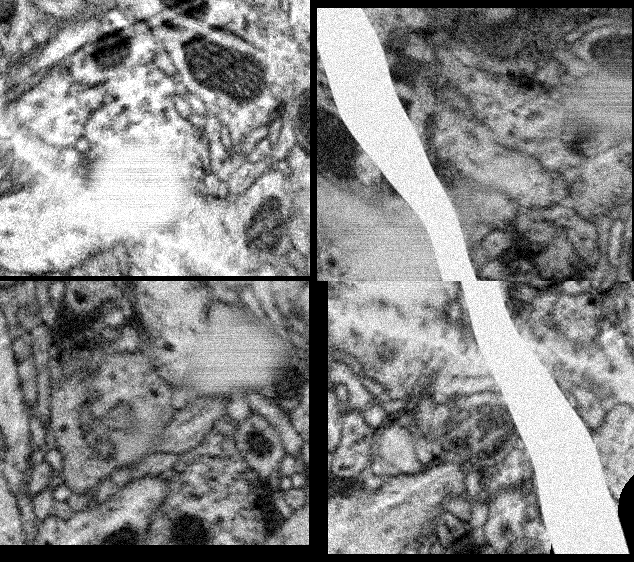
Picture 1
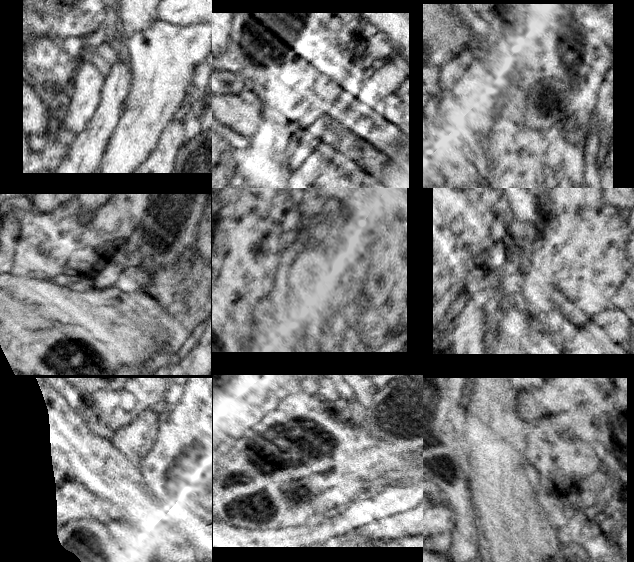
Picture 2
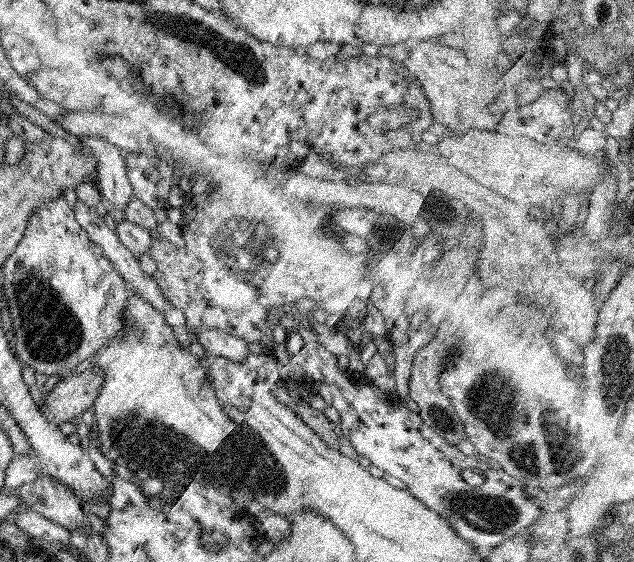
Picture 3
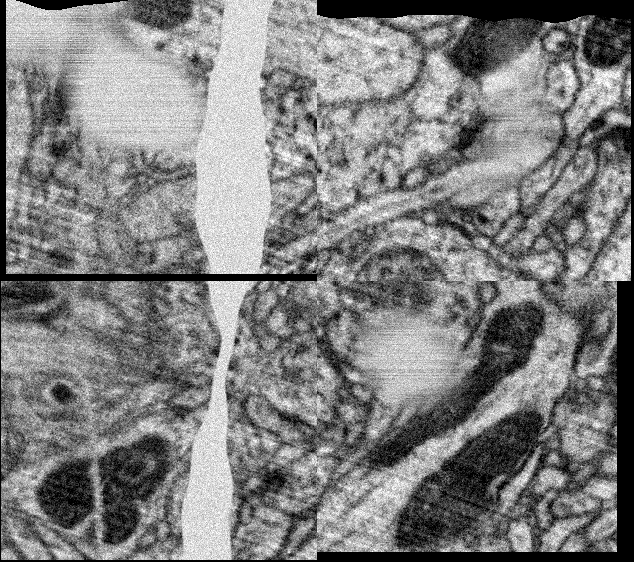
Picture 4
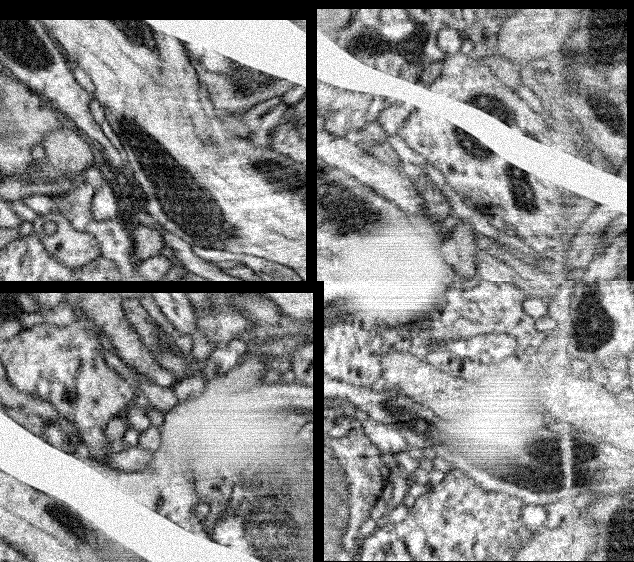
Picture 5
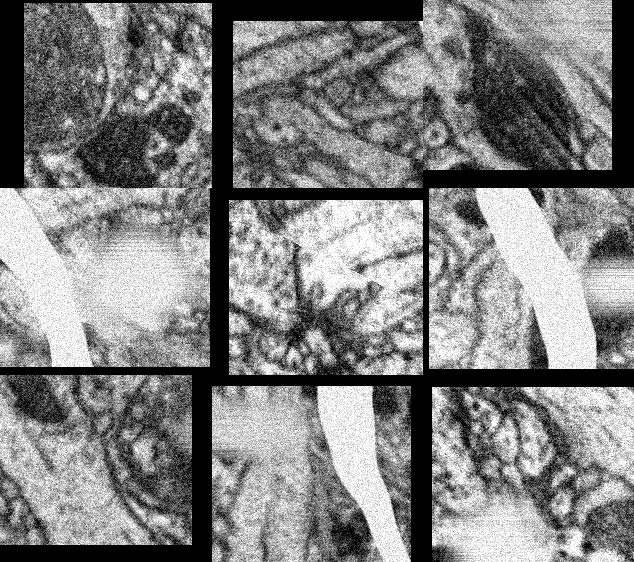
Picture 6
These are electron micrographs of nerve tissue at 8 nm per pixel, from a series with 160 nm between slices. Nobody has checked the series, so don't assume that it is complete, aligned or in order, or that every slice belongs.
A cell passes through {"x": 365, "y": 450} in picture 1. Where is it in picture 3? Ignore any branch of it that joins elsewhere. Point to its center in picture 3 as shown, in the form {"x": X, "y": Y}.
{"x": 148, "y": 179}

